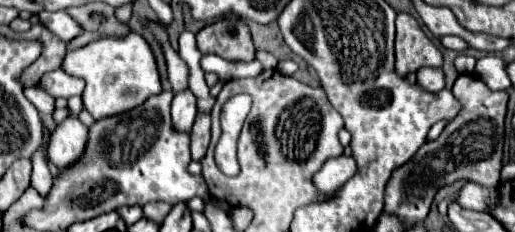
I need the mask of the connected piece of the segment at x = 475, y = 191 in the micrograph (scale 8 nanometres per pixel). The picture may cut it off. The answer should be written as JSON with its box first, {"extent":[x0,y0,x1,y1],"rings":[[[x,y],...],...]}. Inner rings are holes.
{"extent":[459,182,497,212],"rings":[[[467,182],[459,192],[459,204],[463,208],[487,212],[497,202],[497,188],[483,188]]]}

